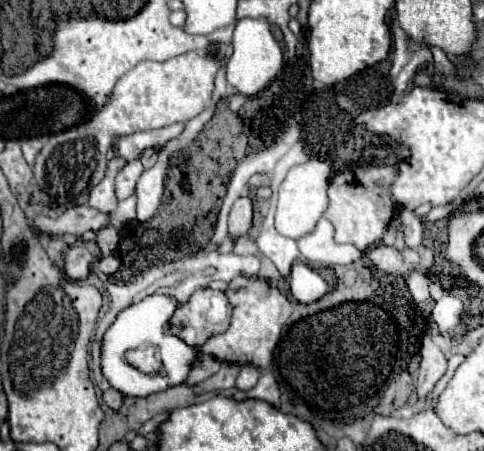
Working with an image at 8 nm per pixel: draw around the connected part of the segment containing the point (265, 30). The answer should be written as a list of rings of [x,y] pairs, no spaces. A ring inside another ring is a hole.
[[[240,19],[234,29],[232,47],[234,51],[226,63],[226,79],[238,93],[246,97],[252,97],[262,91],[282,69],[282,49],[272,37],[270,25],[264,19]]]

